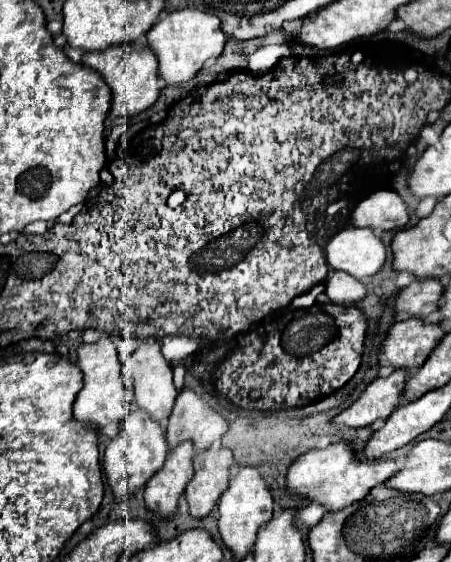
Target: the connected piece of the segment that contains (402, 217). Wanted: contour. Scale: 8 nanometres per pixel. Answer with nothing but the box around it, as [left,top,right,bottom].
[352,191,410,231]

